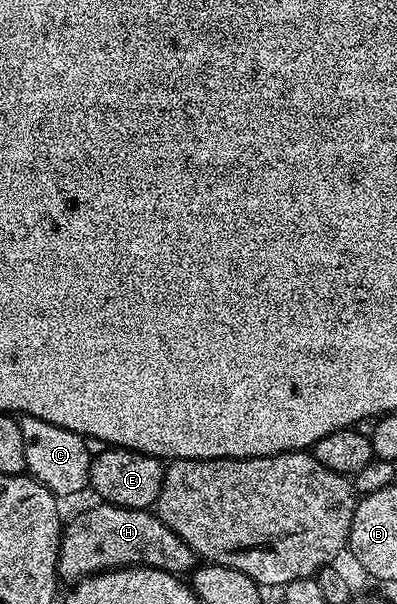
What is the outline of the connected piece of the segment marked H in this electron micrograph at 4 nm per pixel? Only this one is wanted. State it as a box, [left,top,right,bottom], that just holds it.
[58,502,196,582]

